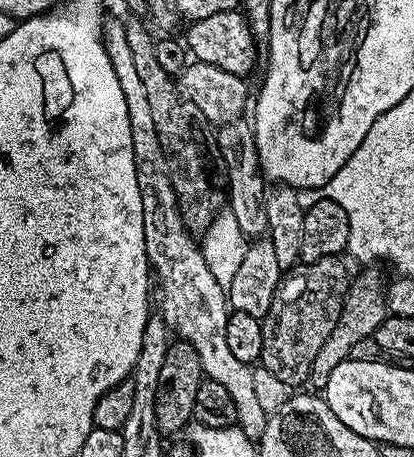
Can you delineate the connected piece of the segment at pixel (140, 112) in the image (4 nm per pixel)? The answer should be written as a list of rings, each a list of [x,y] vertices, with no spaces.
[[[120,20],[110,22],[103,27],[102,45],[122,84],[122,96],[126,96],[128,144],[134,156],[138,196],[142,196],[142,232],[146,236],[151,273],[160,277],[159,311],[164,315],[169,331],[177,339],[194,344],[194,352],[198,352],[198,360],[202,360],[205,375],[218,380],[218,384],[229,390],[238,408],[240,430],[246,432],[248,438],[258,440],[268,423],[268,413],[262,404],[258,404],[254,392],[253,367],[237,360],[226,344],[226,320],[230,313],[226,287],[214,280],[204,259],[201,243],[188,231],[182,220],[178,196],[174,196],[174,184],[170,184],[170,172],[166,168],[166,152],[162,152],[162,144],[158,141],[145,85],[137,75],[124,23]]]

